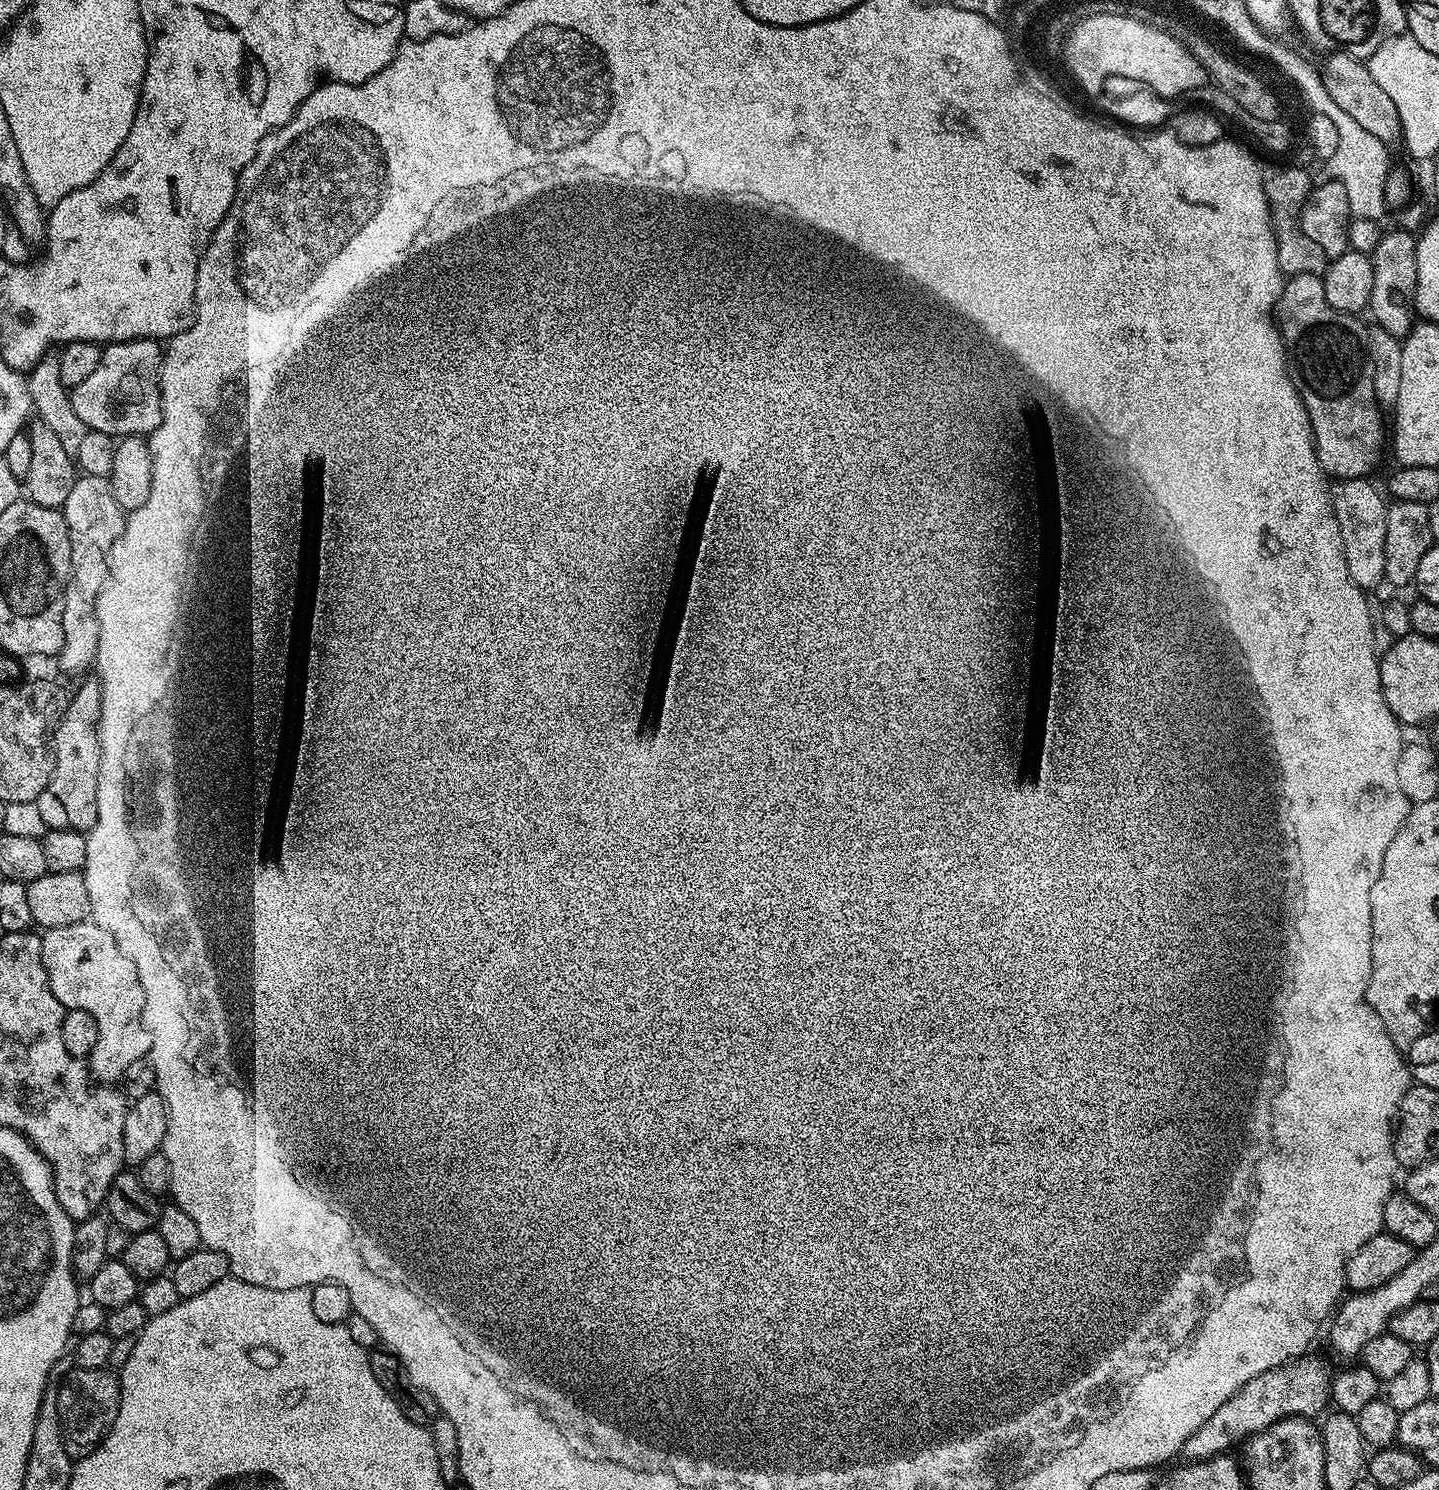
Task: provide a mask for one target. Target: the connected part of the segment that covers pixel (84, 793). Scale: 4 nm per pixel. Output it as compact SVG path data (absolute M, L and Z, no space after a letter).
M81 679L76 693L67 697L60 722L52 734L52 773L46 790L42 790L35 801L48 828L73 828L76 832L87 833L96 824L102 692L99 679L88 679Z

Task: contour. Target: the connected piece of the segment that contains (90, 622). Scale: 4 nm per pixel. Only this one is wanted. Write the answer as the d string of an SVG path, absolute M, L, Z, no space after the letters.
M83 474L77 475L62 511L70 534L70 574L62 602L62 646L58 661L66 675L80 678L85 675L84 670L91 669L96 662L100 637L96 603L107 581L112 544L122 534L126 513L112 494L109 477Z

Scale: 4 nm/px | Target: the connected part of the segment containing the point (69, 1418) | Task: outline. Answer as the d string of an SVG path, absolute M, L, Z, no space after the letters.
M77 1367L69 1371L60 1384L58 1414L60 1425L64 1428L66 1454L73 1461L90 1454L103 1442L105 1434L112 1429L114 1418L118 1418L119 1405L120 1377L115 1371L108 1368L86 1370Z

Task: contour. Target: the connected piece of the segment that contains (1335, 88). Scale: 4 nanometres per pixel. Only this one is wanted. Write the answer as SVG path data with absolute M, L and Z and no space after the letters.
M1333 52L1327 57L1328 60L1322 65L1322 79L1326 86L1326 92L1346 114L1350 114L1362 126L1362 130L1374 134L1374 138L1385 142L1399 141L1400 119L1398 108L1394 101L1374 82L1374 74L1370 74L1367 63L1361 57L1351 56L1349 52Z

